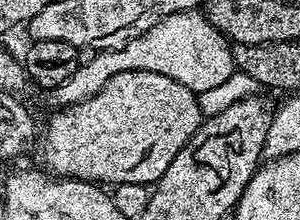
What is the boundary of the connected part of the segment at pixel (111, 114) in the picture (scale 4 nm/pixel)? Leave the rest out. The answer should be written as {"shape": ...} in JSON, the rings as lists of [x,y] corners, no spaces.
{"shape":[[[132,70],[116,74],[92,98],[79,104],[63,107],[50,120],[42,148],[46,151],[45,167],[58,178],[77,178],[113,186],[124,182],[136,182],[152,186],[168,170],[172,158],[190,141],[192,134],[202,124],[204,115],[198,97],[188,86],[148,70]]]}

